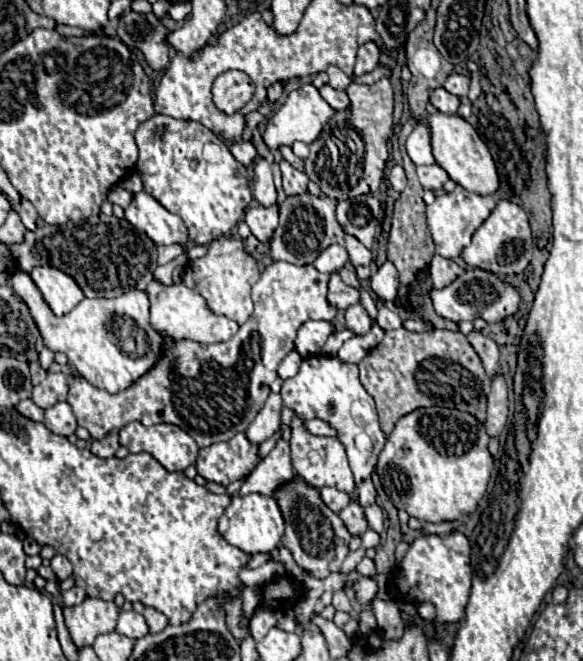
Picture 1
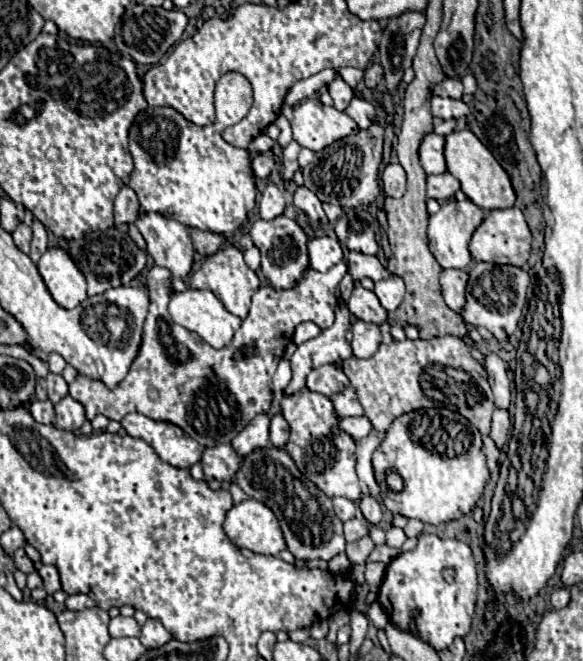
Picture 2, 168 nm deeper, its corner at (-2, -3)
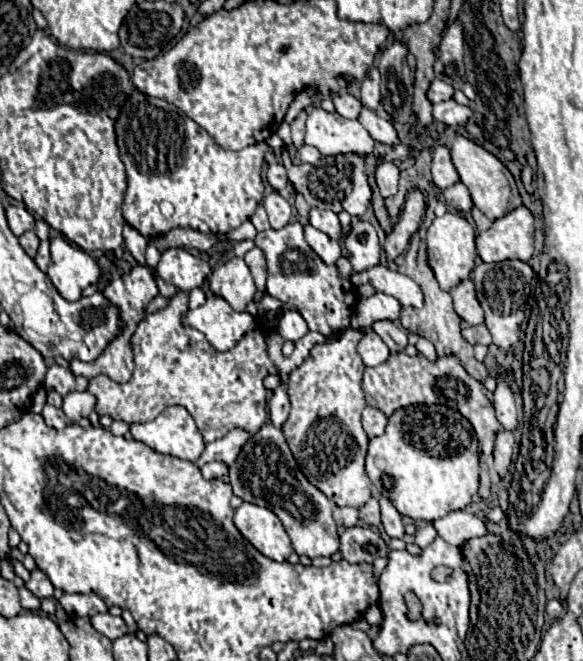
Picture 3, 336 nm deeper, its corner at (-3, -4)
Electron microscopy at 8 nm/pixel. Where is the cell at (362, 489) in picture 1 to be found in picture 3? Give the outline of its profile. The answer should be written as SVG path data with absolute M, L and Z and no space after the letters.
M371 498L363 508L359 508L359 518L367 526L379 526L381 524L381 512L379 512L379 500Z

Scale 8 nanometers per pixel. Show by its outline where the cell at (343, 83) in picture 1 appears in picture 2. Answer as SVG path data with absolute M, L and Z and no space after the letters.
M340 75L328 85L328 91L330 91L330 95L332 95L332 99L334 99L334 107L336 107L338 111L344 111L346 105L348 105L348 103L352 101L352 97L354 97L352 87L350 87Z

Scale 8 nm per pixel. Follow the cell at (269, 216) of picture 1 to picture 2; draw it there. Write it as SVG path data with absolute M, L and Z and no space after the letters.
M284 215L276 217L272 221L258 219L258 221L254 221L250 235L252 235L254 245L262 253L262 271L274 289L292 287L296 283L296 279L300 279L302 273L308 269L308 249L306 249L308 237L296 221L292 221Z

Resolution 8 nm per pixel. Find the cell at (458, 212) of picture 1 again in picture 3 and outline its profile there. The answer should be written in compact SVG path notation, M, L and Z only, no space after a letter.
M447 212L433 220L433 224L427 230L427 262L433 270L439 286L449 292L455 288L461 280L467 280L473 266L475 266L475 228L457 212Z

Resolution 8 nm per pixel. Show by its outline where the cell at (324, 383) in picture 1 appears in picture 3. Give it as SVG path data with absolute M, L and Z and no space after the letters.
M379 498L381 500L381 512L383 512L383 528L391 538L403 538L405 530L403 530L403 522L401 522L401 514L391 506L391 502L387 498Z

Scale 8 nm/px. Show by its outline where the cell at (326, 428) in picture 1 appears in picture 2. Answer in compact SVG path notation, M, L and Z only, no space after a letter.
M344 417L344 419L338 419L338 427L340 427L340 431L352 435L354 441L366 437L370 433L370 429L372 429L372 425L370 425L370 421L366 417Z

